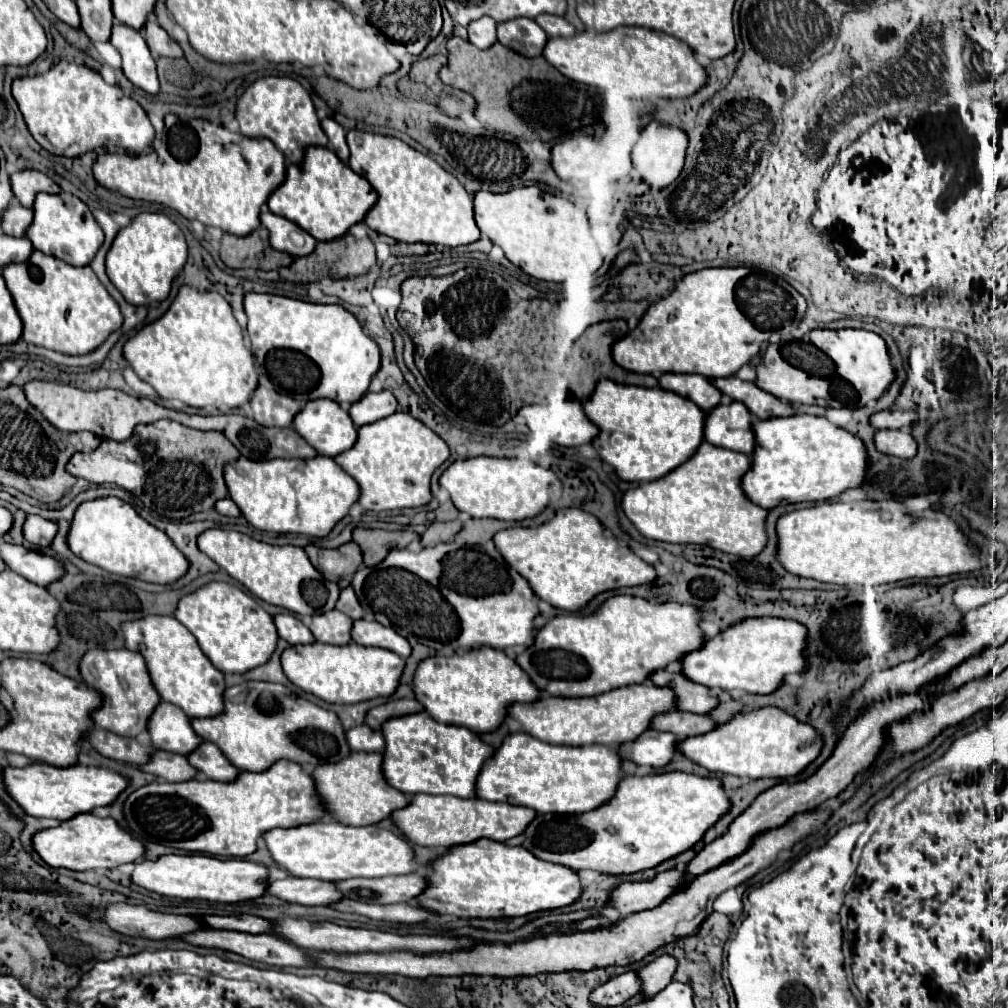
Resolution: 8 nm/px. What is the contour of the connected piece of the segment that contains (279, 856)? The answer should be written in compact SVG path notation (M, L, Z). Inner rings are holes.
M319 821L319 823L301 825L301 827L271 829L263 833L263 841L273 861L285 867L295 877L335 881L335 879L349 879L349 877L405 875L413 871L411 845L401 835L379 829L375 825L351 827L335 821L329 821L329 823Z

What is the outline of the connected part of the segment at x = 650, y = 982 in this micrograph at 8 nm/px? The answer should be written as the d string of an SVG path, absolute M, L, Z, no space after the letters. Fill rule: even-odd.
M661 955L655 957L649 965L639 969L639 977L643 979L641 991L645 993L645 997L653 997L657 991L661 991L663 987L667 987L675 975L677 969L677 959L673 955Z

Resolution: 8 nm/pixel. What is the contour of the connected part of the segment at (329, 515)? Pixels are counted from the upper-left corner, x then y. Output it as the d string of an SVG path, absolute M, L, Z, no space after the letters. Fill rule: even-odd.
M239 457L225 465L225 483L229 497L241 509L241 515L259 531L301 533L325 537L333 525L347 515L359 497L359 485L331 457L313 459L269 459L251 461Z

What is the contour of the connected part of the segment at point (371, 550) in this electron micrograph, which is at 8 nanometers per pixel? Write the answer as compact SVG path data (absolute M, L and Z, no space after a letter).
M353 529L353 541L361 547L363 561L369 567L381 563L387 551L407 547L407 531L383 531L383 529Z

